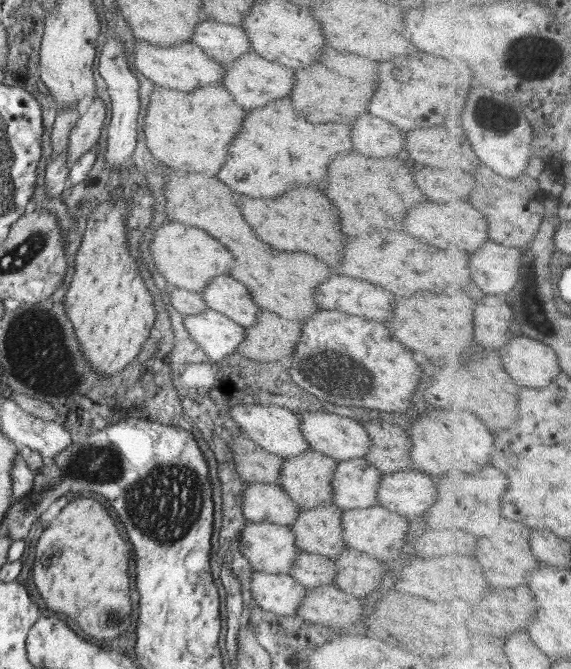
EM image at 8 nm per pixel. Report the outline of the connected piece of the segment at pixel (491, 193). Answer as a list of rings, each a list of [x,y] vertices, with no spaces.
[[[485,163],[476,176],[478,184],[473,201],[475,207],[484,211],[490,221],[490,224],[487,224],[490,240],[514,248],[532,245],[545,223],[547,201],[551,193],[542,190],[540,180],[534,176],[526,174],[520,178],[510,178]]]

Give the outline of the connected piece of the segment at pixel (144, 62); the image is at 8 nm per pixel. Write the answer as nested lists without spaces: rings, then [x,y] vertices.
[[[137,37],[136,39],[135,43],[130,42],[131,48],[134,51],[134,66],[136,66],[138,72],[141,72],[144,76],[154,82],[154,84],[180,90],[182,92],[192,92],[207,84],[222,84],[223,76],[225,75],[223,64],[219,64],[196,43],[189,41],[176,46],[158,46]]]

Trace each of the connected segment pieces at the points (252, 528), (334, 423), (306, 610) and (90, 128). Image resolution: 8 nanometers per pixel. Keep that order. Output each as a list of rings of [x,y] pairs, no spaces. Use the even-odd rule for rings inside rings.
[[[249,522],[242,531],[242,552],[253,570],[290,574],[300,549],[290,526],[275,522]]]
[[[323,411],[298,415],[310,449],[324,453],[335,461],[362,458],[373,445],[359,420]]]
[[[327,584],[307,589],[307,597],[301,602],[297,614],[314,624],[348,628],[360,622],[364,614],[363,600],[345,593],[334,584]]]
[[[100,98],[93,100],[85,114],[77,120],[77,123],[70,131],[68,152],[68,165],[72,165],[80,156],[90,152],[96,146],[102,126],[106,122],[106,106]]]

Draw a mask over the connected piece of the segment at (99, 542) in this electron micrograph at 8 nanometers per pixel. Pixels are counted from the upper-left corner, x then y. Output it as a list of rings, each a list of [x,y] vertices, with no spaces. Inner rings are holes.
[[[80,498],[70,502],[42,532],[35,554],[34,578],[40,596],[50,611],[74,616],[84,636],[112,640],[136,622],[136,610],[128,594],[130,544],[122,540],[116,522],[98,500]]]

